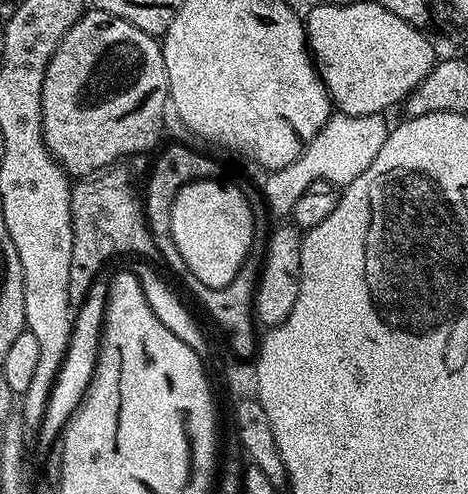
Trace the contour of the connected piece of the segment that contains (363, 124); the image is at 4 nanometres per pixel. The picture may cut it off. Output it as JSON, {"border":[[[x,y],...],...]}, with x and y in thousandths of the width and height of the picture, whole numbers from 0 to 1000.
{"border":[[[709,229],[694,259],[686,259],[686,267],[669,275],[669,283],[643,308],[643,316],[626,324],[626,332],[598,344],[581,344],[568,354],[562,401],[571,407],[573,421],[588,433],[613,437],[620,435],[626,413],[635,413],[643,389],[660,381],[660,372],[701,368],[731,381],[763,364],[763,356],[771,356],[771,348],[780,348],[780,340],[788,340],[788,332],[806,324],[806,308],[814,308],[823,291],[831,269],[831,253],[827,255],[823,241],[818,231],[746,235]]]}

